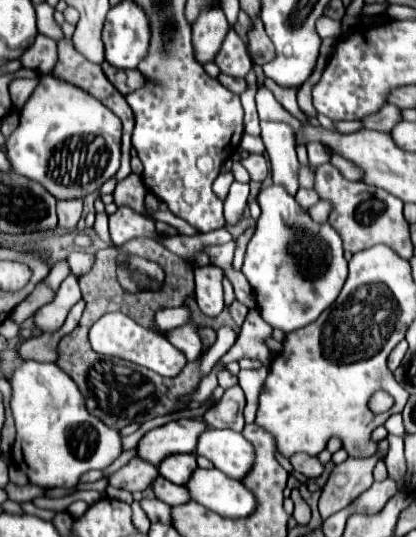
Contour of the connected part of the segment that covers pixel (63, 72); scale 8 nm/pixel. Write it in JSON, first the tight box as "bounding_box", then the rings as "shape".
{"bounding_box":[51,40,133,182],"shape":[[[59,40],[59,42],[57,42],[57,50],[59,50],[59,60],[57,60],[57,64],[55,64],[51,76],[55,76],[55,78],[59,78],[59,80],[63,80],[63,82],[67,82],[67,84],[73,84],[73,86],[77,86],[77,88],[89,92],[89,94],[95,96],[99,102],[103,102],[111,112],[115,112],[115,114],[119,116],[119,120],[125,124],[125,132],[123,132],[123,138],[121,138],[121,168],[119,168],[119,172],[115,174],[115,180],[121,182],[123,178],[127,178],[127,176],[131,174],[131,166],[129,166],[129,158],[131,158],[131,156],[129,156],[129,150],[131,150],[131,132],[133,132],[133,112],[131,112],[129,104],[125,102],[123,94],[115,92],[113,84],[109,84],[109,80],[105,78],[101,66],[89,64],[89,62],[73,48],[71,40]]]}

